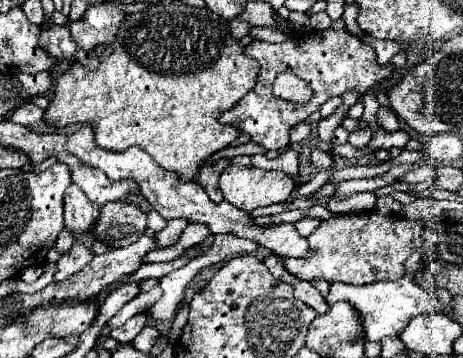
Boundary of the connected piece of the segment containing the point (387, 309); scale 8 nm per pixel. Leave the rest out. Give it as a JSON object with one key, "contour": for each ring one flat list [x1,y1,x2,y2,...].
{"contour":[[404,276,394,282,374,282,370,286,350,286,342,282,330,282,330,292,326,296,326,304,348,302,358,312,358,318,364,328,364,336,370,342,380,342,386,336,400,336,400,332,408,326,408,322,424,312,444,312,438,296,420,288,412,276]]}

